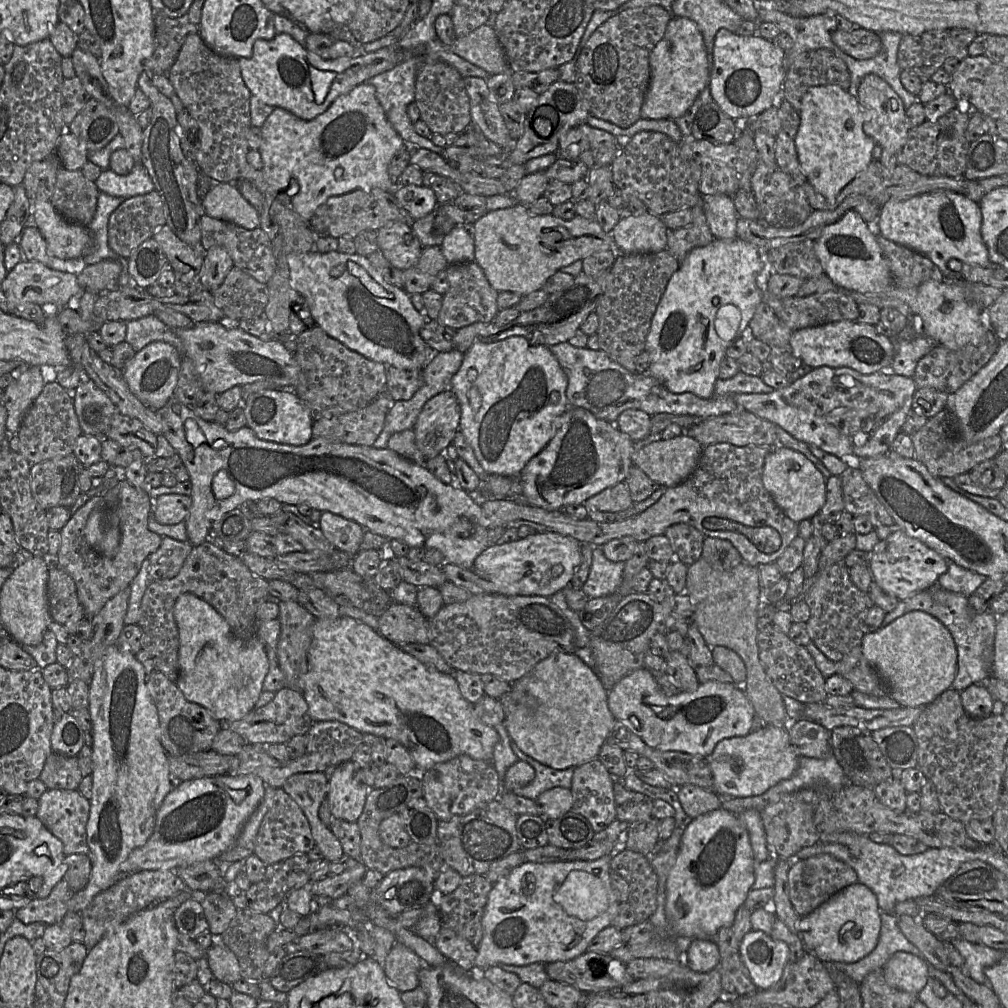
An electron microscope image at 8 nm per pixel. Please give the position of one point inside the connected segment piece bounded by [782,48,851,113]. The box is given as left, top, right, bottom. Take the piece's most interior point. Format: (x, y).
(818, 67)

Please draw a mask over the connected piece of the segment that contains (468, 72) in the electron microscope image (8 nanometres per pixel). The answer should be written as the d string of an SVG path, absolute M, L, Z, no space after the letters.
M439 51L436 53L424 53L421 55L409 56L394 68L373 76L367 81L367 83L375 87L377 100L382 106L389 123L403 139L404 144L414 144L420 148L428 149L441 155L444 148L436 146L429 138L418 135L414 129L414 124L411 122L407 114L408 105L415 99L415 81L418 70L425 64L435 62L446 62L456 68L464 78L480 77L487 79L490 76L489 74L474 68L464 61L461 56L455 53Z

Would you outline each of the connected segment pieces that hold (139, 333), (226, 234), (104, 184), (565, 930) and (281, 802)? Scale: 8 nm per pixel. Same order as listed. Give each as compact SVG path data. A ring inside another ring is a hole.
M148 315L146 317L137 320L128 321L126 323L125 341L128 342L133 347L135 352L140 351L141 349L143 349L145 346L147 346L152 342L163 341L171 344L177 349L177 351L181 355L181 361L182 361L182 356L186 356L183 342L181 338L178 336L178 334L175 332L175 330L168 327L155 315Z
M202 214L200 218L201 244L205 251L214 247L224 247L231 256L234 266L251 275L258 282L267 284L276 269L276 259L272 250L272 240L260 228L245 229L229 221Z
M136 162L127 175L119 175L111 169L104 169L95 184L99 192L123 199L155 190L151 177L140 162Z
M621 832L610 853L596 860L563 860L535 863L526 861L493 884L482 919L483 936L475 966L524 966L532 963L568 961L585 953L598 933L612 925L620 900L610 880L612 858L627 849L627 832Z
M282 788L276 789L273 804L265 814L256 836L253 854L269 865L308 853L315 845L309 821L300 806Z

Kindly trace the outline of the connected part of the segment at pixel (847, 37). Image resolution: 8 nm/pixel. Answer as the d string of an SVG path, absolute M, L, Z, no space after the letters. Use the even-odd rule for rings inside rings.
M860 27L850 31L833 30L831 39L840 50L858 60L875 57L882 47L879 33Z

